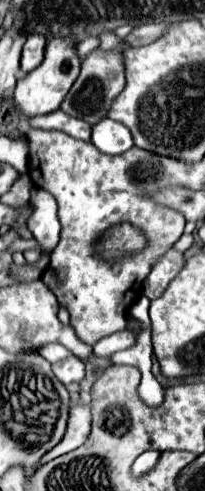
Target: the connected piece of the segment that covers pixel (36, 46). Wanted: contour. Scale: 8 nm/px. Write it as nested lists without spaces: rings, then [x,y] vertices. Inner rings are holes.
[[[37,32],[27,36],[25,48],[23,48],[23,56],[21,56],[21,70],[23,72],[31,72],[33,68],[37,68],[43,60],[43,52],[45,52],[45,44],[47,40],[43,36],[39,36]]]

